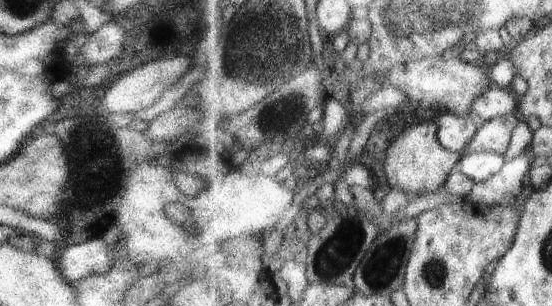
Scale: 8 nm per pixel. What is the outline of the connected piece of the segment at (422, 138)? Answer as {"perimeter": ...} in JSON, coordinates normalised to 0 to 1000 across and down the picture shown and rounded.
{"perimeter":[[[790,389],[770,402],[741,405],[699,487],[699,507],[688,536],[692,582],[705,614],[726,618],[746,647],[797,621],[808,608],[817,565],[833,542],[841,500],[808,487],[799,467],[795,408]]]}

